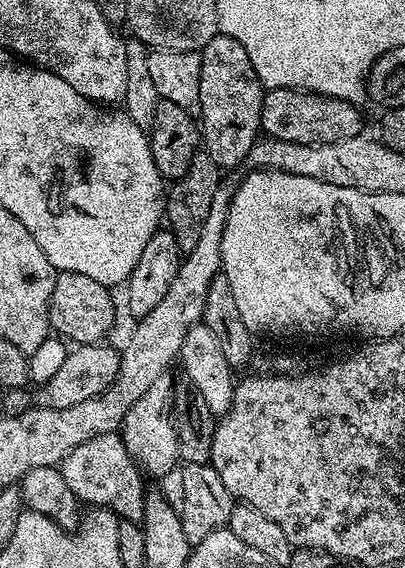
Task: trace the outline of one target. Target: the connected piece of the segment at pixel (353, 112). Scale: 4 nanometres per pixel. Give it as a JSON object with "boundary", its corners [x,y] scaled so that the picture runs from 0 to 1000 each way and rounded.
{"boundary":[[[667,155],[654,160],[642,224],[652,239],[674,239],[738,254],[812,254],[869,246],[901,229],[899,211],[877,181],[798,169],[783,162],[748,162],[743,155]]]}

